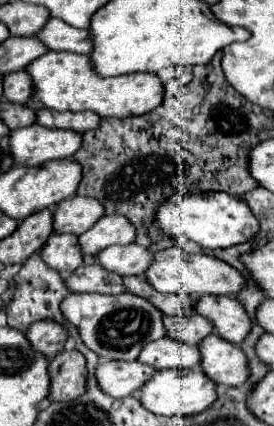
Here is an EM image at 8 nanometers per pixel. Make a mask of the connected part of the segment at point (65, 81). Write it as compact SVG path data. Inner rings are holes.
M47 52L39 56L35 62L27 66L27 72L33 78L35 84L35 94L27 102L27 106L37 108L53 108L53 110L71 110L71 112L81 112L81 110L93 110L103 118L127 118L127 116L141 116L151 112L153 108L161 106L163 96L165 96L165 86L163 80L157 74L151 72L137 72L137 74L127 74L127 76L113 76L113 78L103 78L95 72L89 56L83 54L73 54L73 52Z

